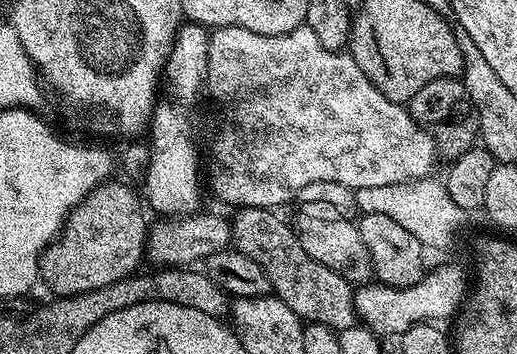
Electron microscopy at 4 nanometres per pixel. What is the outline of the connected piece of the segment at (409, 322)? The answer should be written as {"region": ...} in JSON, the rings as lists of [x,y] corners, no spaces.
{"region":[[[446,263],[435,271],[427,270],[421,281],[411,287],[387,287],[385,283],[377,281],[361,284],[354,293],[354,314],[361,326],[367,327],[377,336],[400,337],[417,323],[449,320],[461,308],[467,294],[467,272],[465,275],[456,264]]]}

